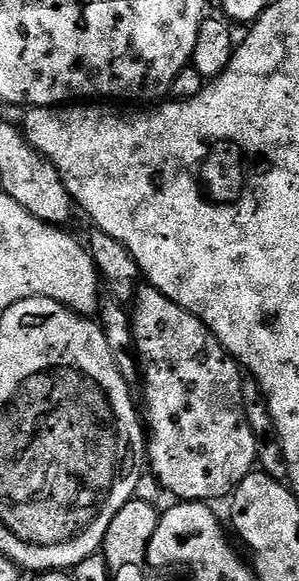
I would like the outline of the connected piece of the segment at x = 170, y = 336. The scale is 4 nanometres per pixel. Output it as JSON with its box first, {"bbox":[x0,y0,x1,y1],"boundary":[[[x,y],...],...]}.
{"bbox":[132,285,258,501],"boundary":[[[149,285],[139,286],[134,295],[132,304],[132,320],[134,330],[134,350],[140,368],[140,379],[146,382],[146,411],[144,407],[144,423],[148,428],[148,471],[156,476],[158,484],[162,486],[163,492],[170,491],[178,501],[215,501],[214,499],[225,500],[234,494],[234,491],[248,477],[250,472],[255,470],[258,462],[258,439],[252,433],[252,425],[248,425],[248,417],[244,413],[242,404],[242,380],[244,378],[243,368],[239,367],[237,361],[220,345],[218,338],[203,325],[202,320],[195,317],[191,311],[176,305],[160,289]]]}

